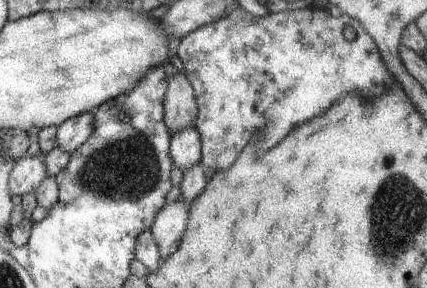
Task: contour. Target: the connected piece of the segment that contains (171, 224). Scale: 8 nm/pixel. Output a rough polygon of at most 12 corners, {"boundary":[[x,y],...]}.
{"boundary":[[181,195],[157,215],[151,231],[163,261],[175,253],[191,221]]}

